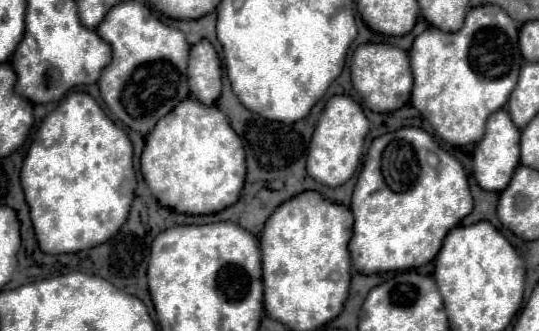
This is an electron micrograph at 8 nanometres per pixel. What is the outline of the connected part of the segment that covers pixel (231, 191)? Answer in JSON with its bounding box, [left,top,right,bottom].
[141,98,245,214]

